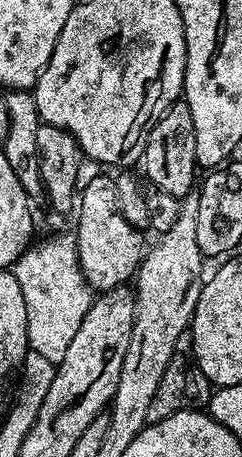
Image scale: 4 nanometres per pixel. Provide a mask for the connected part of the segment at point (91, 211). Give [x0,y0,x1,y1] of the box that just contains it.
[74,175,144,294]

